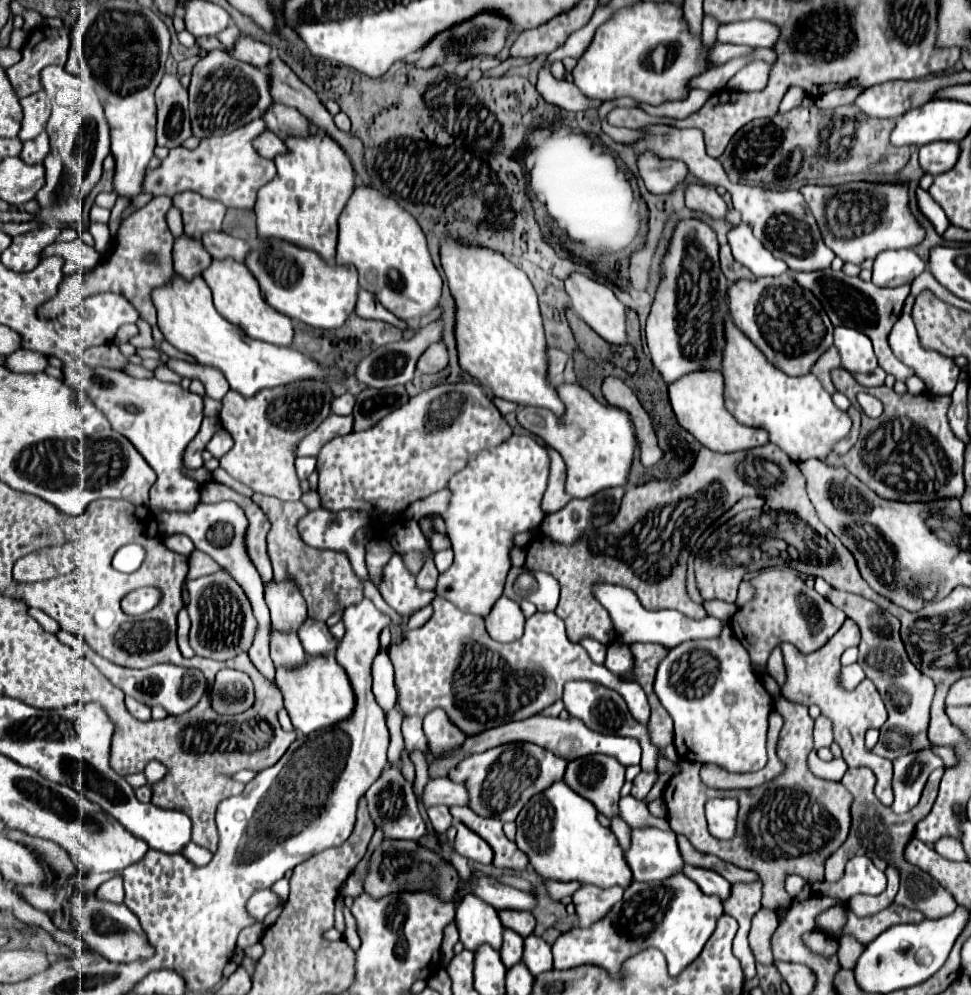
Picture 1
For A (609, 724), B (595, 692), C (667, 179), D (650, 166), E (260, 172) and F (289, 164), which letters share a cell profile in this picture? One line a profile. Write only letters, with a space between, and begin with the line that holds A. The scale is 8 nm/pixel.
A B
C D
E
F

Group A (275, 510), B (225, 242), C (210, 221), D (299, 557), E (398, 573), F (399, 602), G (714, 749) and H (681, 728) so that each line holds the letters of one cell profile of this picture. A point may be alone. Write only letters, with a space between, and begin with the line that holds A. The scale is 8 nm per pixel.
A D
B
C
E F
G H

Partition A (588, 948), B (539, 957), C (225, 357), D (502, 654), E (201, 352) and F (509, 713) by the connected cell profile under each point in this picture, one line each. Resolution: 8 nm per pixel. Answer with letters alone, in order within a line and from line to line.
A
B
C E
D F

